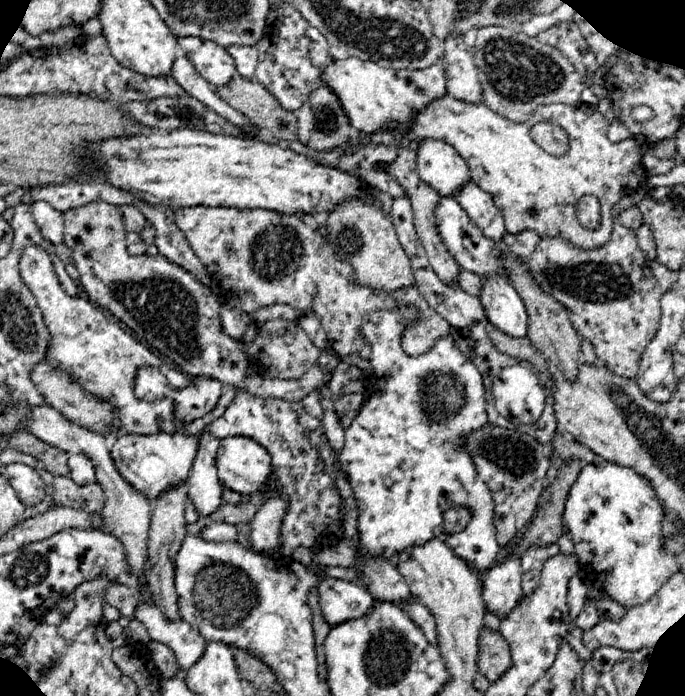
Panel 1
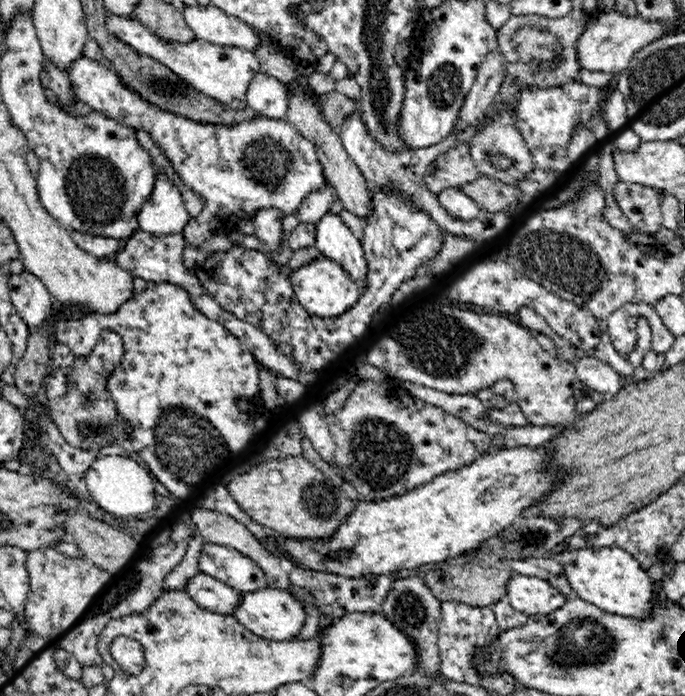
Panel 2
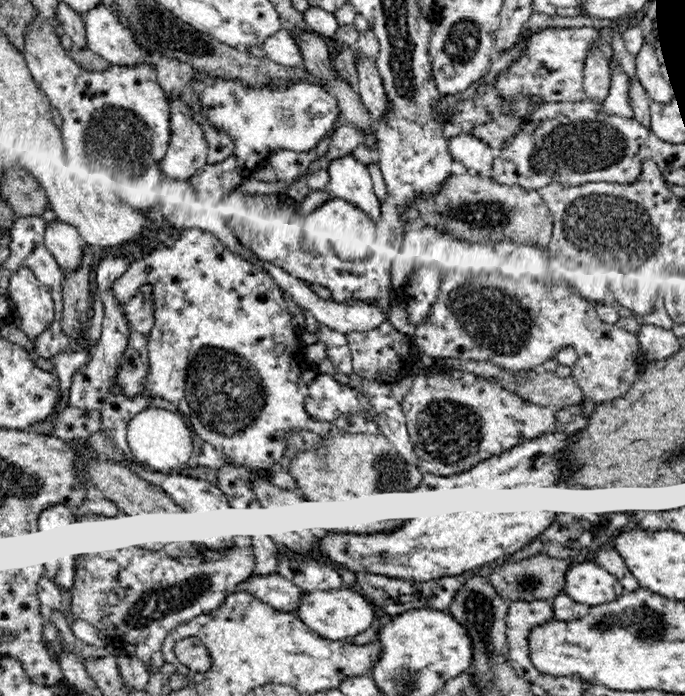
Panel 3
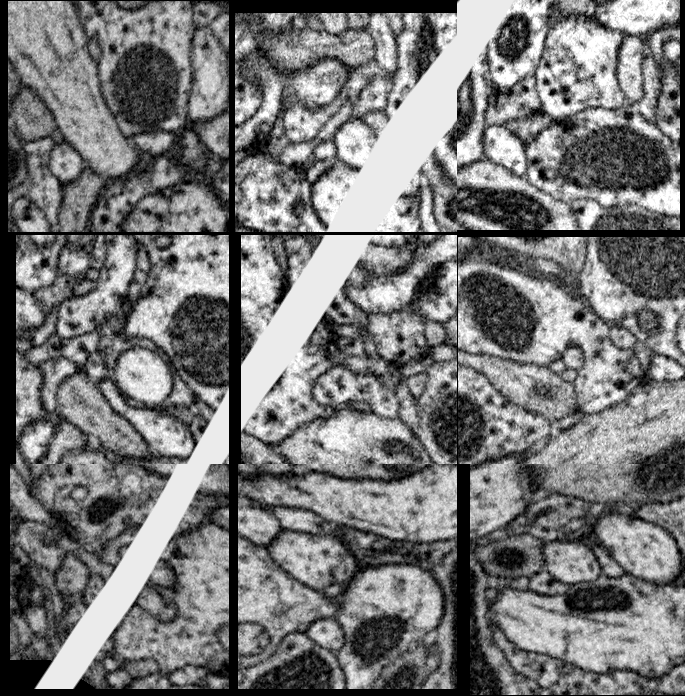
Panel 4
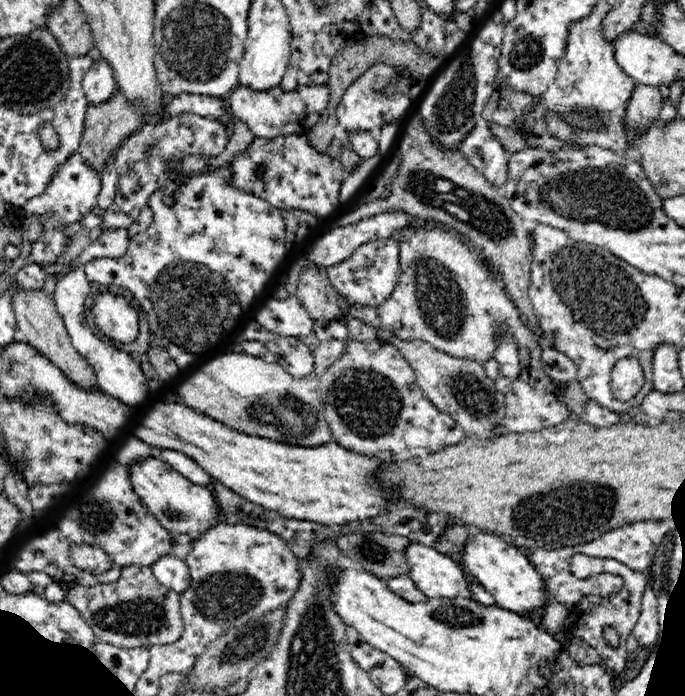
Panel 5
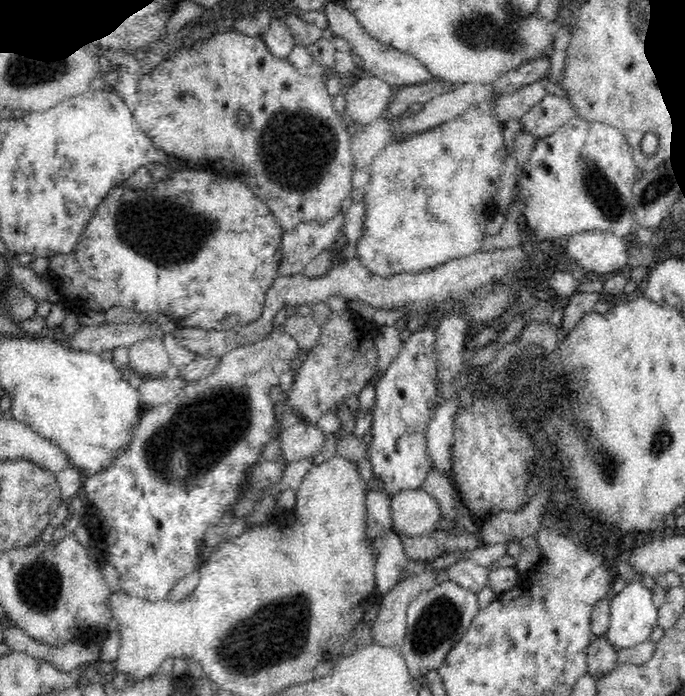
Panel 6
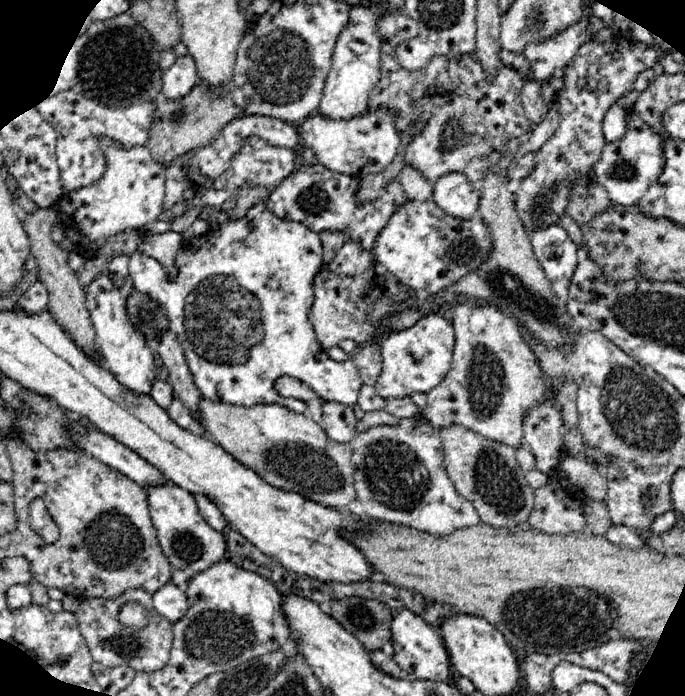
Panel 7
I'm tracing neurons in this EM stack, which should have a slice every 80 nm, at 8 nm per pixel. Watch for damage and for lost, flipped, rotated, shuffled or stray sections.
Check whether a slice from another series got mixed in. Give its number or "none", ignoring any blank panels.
6

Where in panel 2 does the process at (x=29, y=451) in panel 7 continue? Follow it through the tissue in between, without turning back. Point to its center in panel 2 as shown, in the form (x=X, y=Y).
(x=181, y=644)

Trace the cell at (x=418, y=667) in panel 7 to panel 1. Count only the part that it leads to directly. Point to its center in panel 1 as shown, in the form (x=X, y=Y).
(x=214, y=64)

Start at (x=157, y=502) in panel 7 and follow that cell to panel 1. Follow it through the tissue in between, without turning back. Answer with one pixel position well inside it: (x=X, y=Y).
(x=440, y=167)

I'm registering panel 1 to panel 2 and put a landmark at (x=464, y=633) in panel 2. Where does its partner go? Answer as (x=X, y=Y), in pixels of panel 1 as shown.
(x=294, y=68)

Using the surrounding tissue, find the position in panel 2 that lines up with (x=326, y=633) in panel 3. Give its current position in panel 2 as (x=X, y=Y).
(x=254, y=634)

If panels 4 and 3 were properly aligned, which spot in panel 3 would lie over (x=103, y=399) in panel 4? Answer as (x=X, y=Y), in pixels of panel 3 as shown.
(x=120, y=467)

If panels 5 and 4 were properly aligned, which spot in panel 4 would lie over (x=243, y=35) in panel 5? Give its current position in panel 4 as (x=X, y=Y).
(x=186, y=65)

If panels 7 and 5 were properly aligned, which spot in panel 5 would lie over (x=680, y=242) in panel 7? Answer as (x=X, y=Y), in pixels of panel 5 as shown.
(x=598, y=116)

